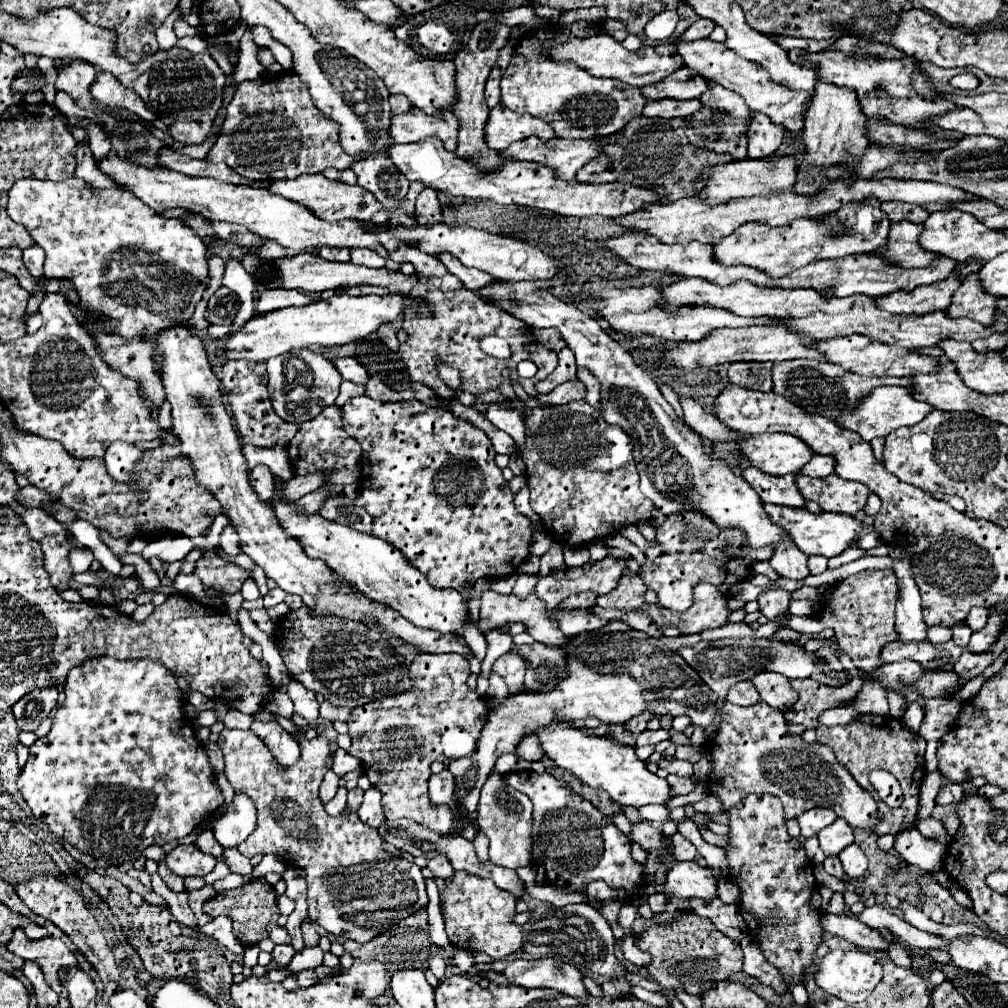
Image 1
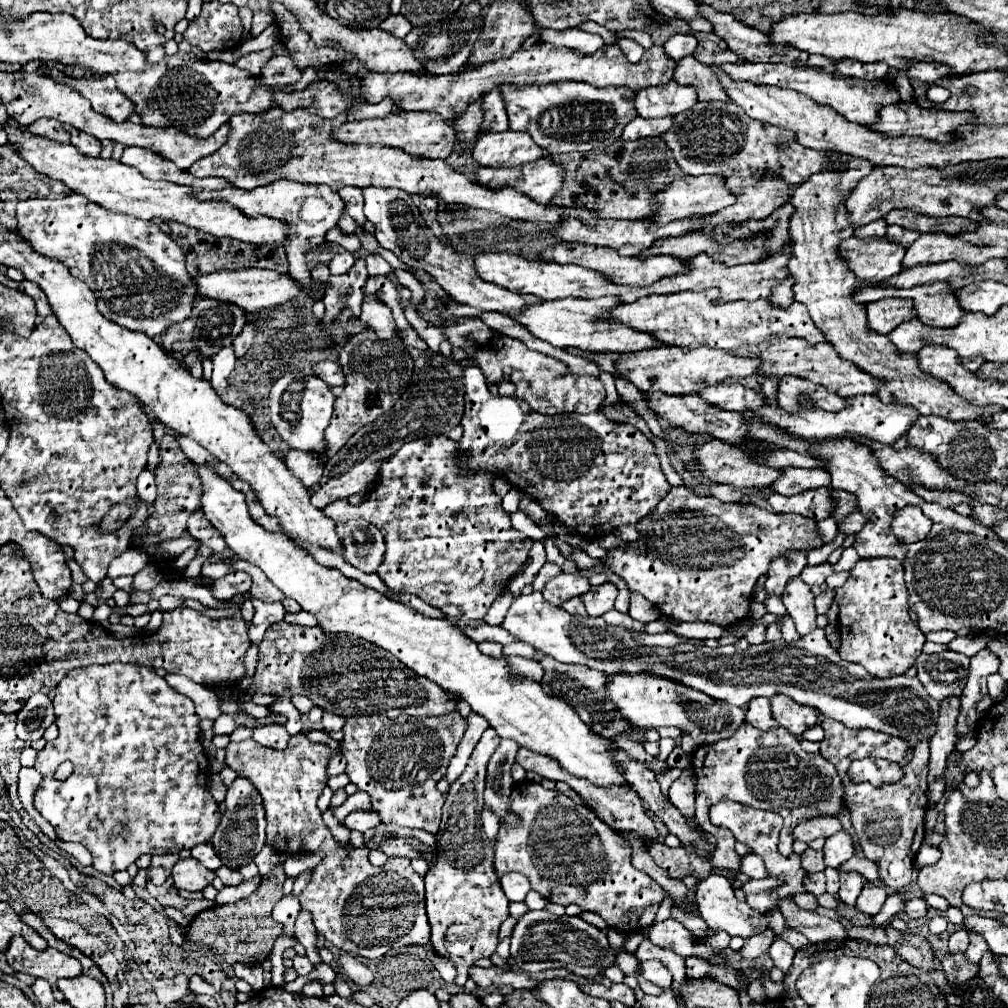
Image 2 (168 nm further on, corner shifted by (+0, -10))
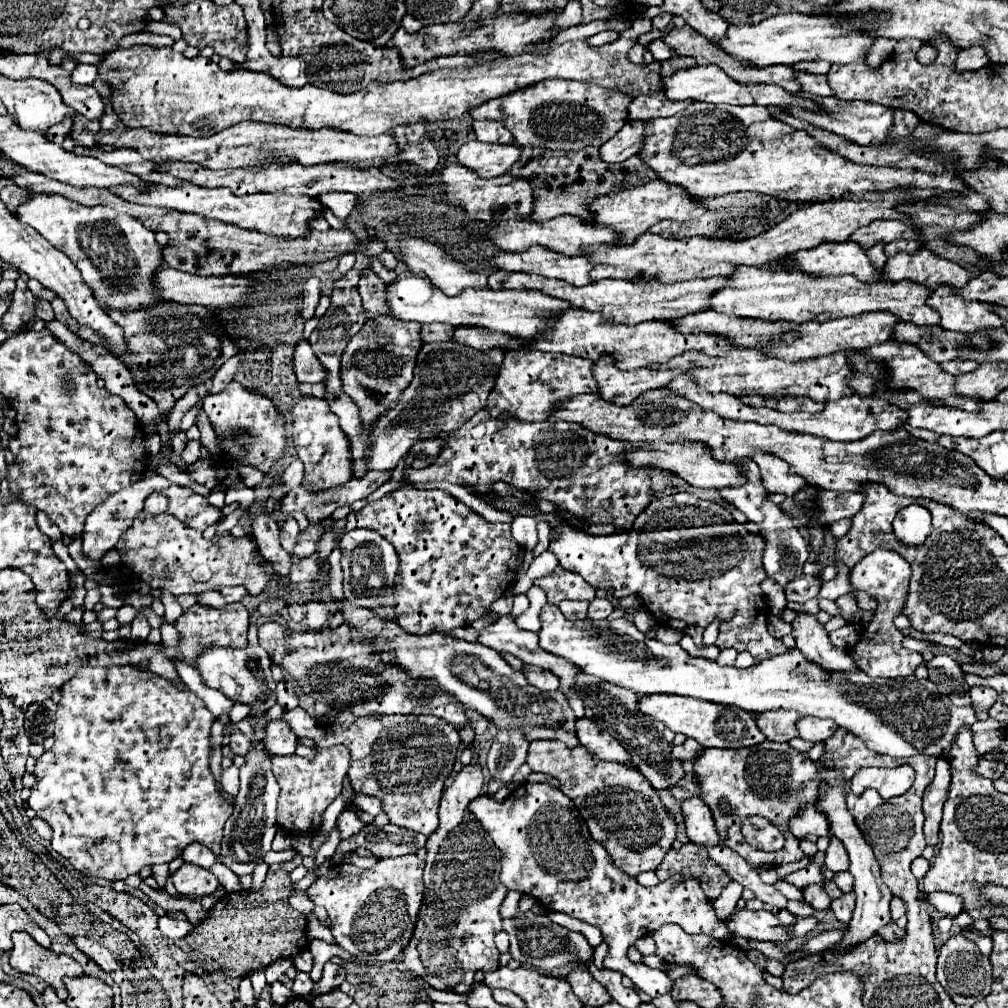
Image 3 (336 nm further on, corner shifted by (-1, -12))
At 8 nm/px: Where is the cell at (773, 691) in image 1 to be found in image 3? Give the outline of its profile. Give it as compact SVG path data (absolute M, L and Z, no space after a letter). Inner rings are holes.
M802 717L798 721L798 733L802 739L812 743L824 743L836 733L838 725L832 719L818 719L818 717Z

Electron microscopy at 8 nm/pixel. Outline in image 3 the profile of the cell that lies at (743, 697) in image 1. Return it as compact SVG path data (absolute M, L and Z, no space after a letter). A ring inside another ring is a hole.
M766 711L756 715L758 727L770 741L790 741L798 737L798 719L800 715L796 711Z

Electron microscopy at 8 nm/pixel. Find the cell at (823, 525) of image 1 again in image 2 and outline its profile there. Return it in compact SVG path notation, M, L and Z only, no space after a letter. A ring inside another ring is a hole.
M671 487L645 521L637 527L639 539L627 549L611 549L603 557L603 565L625 579L629 589L649 599L665 617L677 621L707 621L733 625L747 617L751 593L761 575L767 573L775 557L787 551L809 551L825 545L817 523L801 515L779 515L757 507L755 503L723 503L717 497L701 497L689 487Z

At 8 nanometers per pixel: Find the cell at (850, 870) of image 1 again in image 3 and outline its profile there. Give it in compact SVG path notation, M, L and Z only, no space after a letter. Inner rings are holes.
M848 893L848 895L842 895L840 899L834 899L832 901L832 911L836 915L836 919L840 923L848 923L852 919L852 911L854 911L854 893Z

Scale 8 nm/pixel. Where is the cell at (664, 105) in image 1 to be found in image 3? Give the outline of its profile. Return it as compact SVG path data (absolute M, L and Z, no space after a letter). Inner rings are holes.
M628 121L618 135L614 135L600 147L600 157L606 159L606 163L622 163L622 159L636 155L640 145L642 145L642 123Z

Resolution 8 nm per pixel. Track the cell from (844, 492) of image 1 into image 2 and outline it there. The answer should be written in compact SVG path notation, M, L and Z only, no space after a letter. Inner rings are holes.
M833 489L831 491L831 501L833 501L833 513L831 517L841 523L849 513L857 511L859 509L859 501L853 493L849 491L841 491L841 489Z

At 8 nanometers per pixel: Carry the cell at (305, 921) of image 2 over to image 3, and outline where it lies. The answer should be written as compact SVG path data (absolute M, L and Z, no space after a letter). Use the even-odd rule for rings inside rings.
M292 889L292 895L290 895L288 901L290 901L290 905L292 905L296 911L300 911L300 913L304 913L304 915L310 915L310 913L312 913L314 903L308 899L306 891L296 891L296 889Z

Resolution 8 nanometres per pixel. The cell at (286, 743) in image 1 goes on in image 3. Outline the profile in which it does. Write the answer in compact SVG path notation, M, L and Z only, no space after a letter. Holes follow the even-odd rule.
M278 719L278 721L268 723L266 749L272 755L294 755L296 753L296 743L298 743L298 737L286 721Z

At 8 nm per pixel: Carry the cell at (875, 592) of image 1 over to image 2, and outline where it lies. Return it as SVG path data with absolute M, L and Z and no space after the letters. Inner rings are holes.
M859 559L859 563L851 569L847 583L835 593L835 599L841 607L839 655L845 661L863 665L873 677L879 679L903 675L913 665L925 643L925 635L917 629L917 625L913 625L909 617L907 597L903 565L897 559Z

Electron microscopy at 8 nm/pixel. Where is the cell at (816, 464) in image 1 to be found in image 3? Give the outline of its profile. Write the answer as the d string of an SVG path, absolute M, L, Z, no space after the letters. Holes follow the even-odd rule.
M752 451L750 457L752 461L758 463L766 489L770 493L782 493L786 497L794 497L798 491L802 491L802 485L806 485L806 479L790 473L788 463L778 459L776 455L766 451Z

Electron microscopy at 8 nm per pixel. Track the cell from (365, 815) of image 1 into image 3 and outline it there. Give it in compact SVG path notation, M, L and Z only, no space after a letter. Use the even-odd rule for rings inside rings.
M342 811L340 815L338 815L338 821L336 821L336 827L340 829L340 839L348 839L348 837L352 837L352 835L356 835L362 827L364 827L364 823L358 819L358 815L354 813L354 811Z

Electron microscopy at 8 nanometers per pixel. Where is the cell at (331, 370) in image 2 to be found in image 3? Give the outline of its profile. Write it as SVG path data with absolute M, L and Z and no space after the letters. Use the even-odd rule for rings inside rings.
M300 339L292 357L292 365L294 365L294 373L298 381L304 383L320 383L326 375L322 365L318 363L318 357L314 355L310 343L306 339Z

